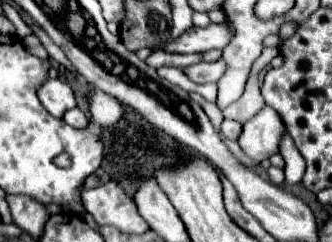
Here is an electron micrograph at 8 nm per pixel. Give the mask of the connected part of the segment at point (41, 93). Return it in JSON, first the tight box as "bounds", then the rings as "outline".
{"bounds":[37,78,75,118],"outline":[[[49,78],[45,80],[39,90],[37,90],[37,96],[41,100],[41,104],[57,118],[63,116],[65,110],[73,108],[75,106],[75,94],[71,90],[71,86],[63,80],[55,80],[55,78]]]}

